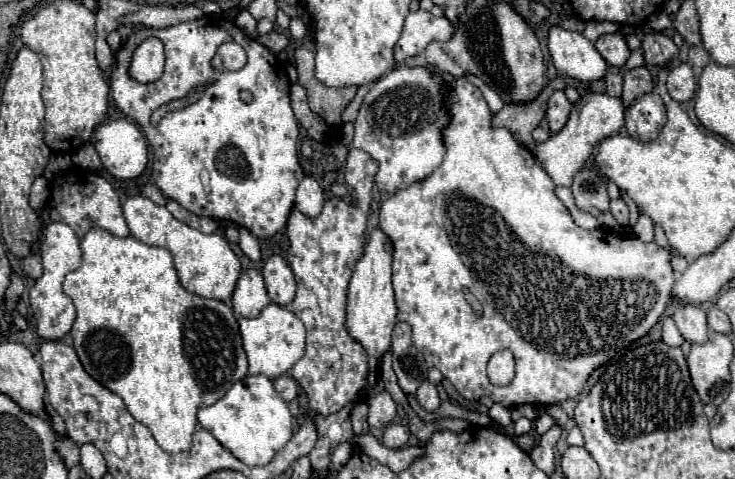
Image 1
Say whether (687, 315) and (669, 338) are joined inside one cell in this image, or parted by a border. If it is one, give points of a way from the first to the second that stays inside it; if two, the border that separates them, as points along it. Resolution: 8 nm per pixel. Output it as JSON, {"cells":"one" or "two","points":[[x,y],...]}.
{"cells":"two","points":[[672,318],[674,319],[674,322],[676,323],[676,326],[678,327],[680,334],[682,334],[682,336],[685,338],[685,341]]}

